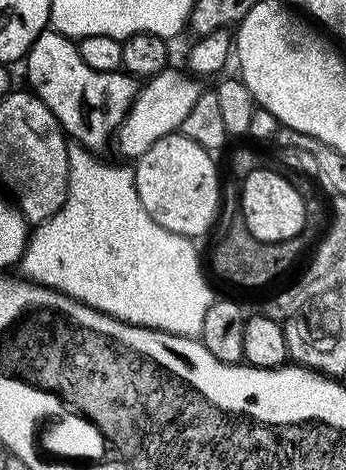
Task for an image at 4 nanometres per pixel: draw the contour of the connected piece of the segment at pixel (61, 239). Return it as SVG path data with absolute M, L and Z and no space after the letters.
M69 141L68 159L70 160L70 180L68 181L68 195L66 204L48 222L41 222L31 231L28 239L28 246L24 250L24 256L18 263L18 270L21 270L23 277L30 282L37 282L39 286L49 286L51 290L62 292L70 296L76 302L84 302L90 308L100 310L111 318L117 318L123 322L129 322L135 326L145 326L151 330L164 330L168 334L180 334L184 338L196 338L202 332L202 322L206 320L206 312L214 301L214 293L208 287L204 279L204 270L200 267L200 258L196 255L197 243L190 238L184 238L181 234L172 234L166 228L154 224L150 220L150 212L142 208L142 200L138 200L138 188L136 187L136 176L131 169L124 166L111 166L103 162L100 156L93 151L87 150L80 142Z

